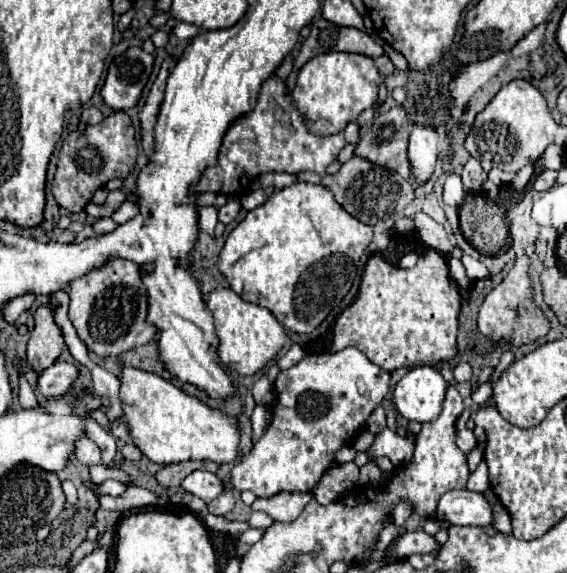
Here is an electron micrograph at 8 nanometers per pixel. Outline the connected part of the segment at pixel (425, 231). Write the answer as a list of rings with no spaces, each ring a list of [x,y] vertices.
[[[418,212],[418,214],[414,216],[414,226],[416,226],[418,234],[420,234],[420,240],[422,240],[428,248],[432,248],[432,250],[440,252],[442,256],[450,258],[452,244],[450,244],[450,240],[448,240],[448,234],[446,234],[446,230],[444,230],[442,224],[434,222],[428,214]]]

